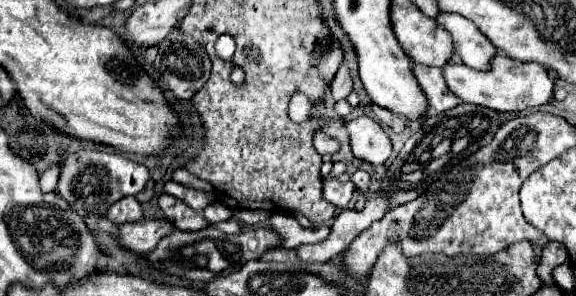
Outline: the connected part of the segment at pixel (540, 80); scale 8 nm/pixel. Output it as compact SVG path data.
M496 53L486 71L476 71L460 63L446 63L442 67L448 89L464 103L496 109L500 113L518 113L530 107L540 107L552 99L554 79L538 63L520 63L502 53Z

